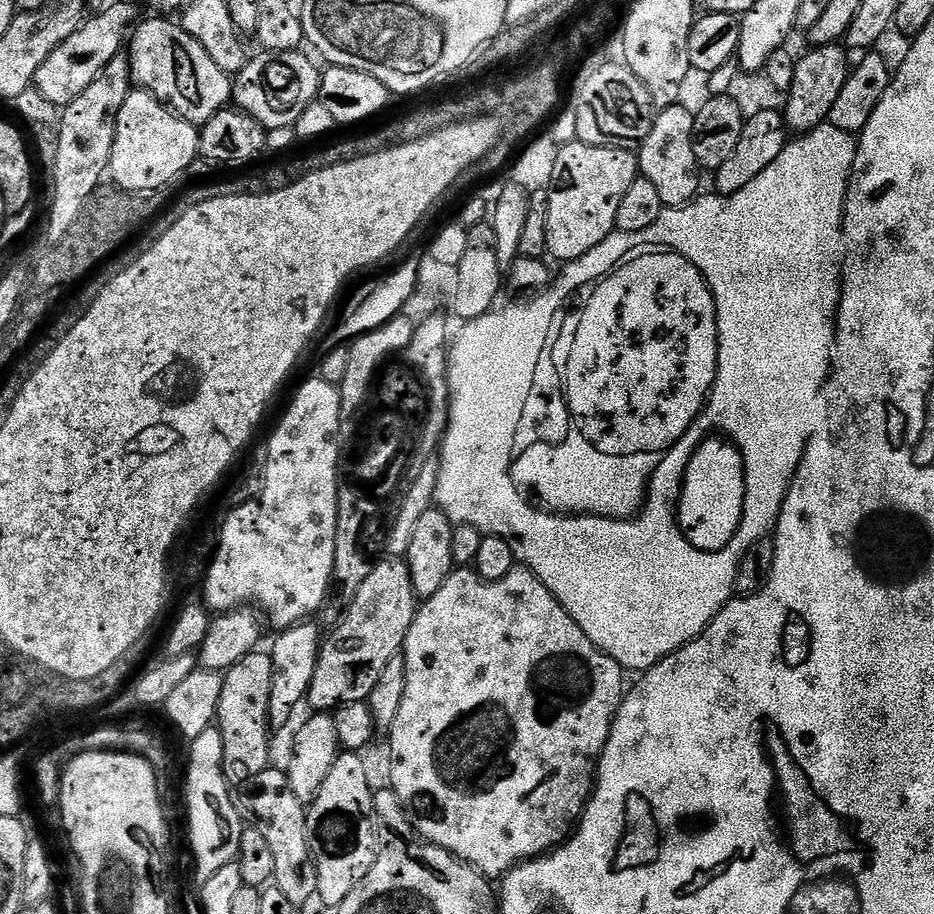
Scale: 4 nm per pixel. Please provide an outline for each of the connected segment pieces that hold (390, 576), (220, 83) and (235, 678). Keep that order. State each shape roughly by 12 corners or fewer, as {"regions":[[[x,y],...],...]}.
{"regions":[[[400,558],[372,564],[320,645],[306,701],[367,701],[418,597]],[[137,23],[133,85],[203,126],[233,77],[179,23]],[[272,657],[223,673],[215,729],[224,781],[248,786],[270,766]]]}

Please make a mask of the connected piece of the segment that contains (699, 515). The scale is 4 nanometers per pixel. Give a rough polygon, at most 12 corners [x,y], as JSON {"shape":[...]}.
{"shape":[[728,443],[687,474],[679,526],[694,546],[728,540],[745,475]]}

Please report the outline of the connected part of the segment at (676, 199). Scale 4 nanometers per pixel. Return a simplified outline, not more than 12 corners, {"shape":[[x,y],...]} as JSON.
{"shape":[[655,113],[638,172],[669,208],[697,199],[693,113]]}

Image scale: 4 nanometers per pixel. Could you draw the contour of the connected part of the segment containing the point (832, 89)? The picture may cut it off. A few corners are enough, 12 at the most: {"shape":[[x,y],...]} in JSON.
{"shape":[[839,43],[797,59],[782,107],[793,133],[825,123],[848,77]]}

